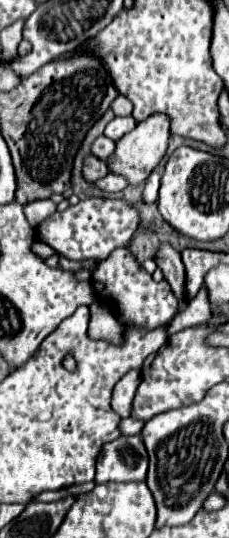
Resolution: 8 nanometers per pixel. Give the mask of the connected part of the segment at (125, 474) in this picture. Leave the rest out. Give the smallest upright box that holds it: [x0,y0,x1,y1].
[96,437,148,483]

